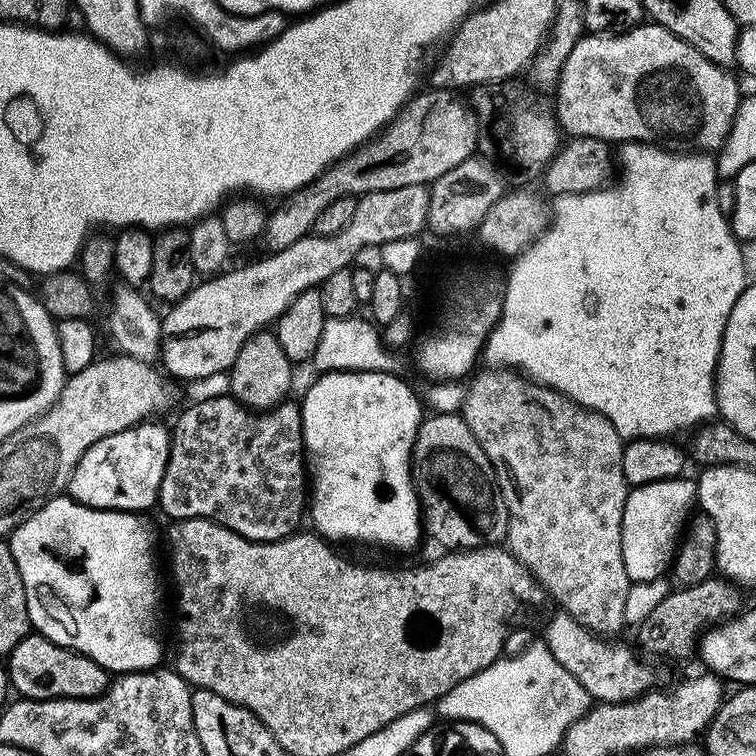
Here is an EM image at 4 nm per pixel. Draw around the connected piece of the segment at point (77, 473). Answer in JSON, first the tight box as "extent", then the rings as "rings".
{"extent":[67,422,170,512],"rings":[[[156,422],[137,424],[134,428],[115,432],[98,442],[94,442],[82,454],[82,458],[72,471],[72,477],[68,479],[67,495],[80,504],[85,504],[88,508],[110,508],[117,512],[126,512],[144,510],[140,508],[148,508],[151,504],[153,507],[160,495],[162,474],[166,470],[170,432],[167,427],[163,428],[160,424],[152,423]]]}

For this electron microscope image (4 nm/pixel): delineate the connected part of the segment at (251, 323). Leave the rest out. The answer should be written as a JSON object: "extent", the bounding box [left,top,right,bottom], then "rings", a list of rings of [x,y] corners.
{"extent":[160,184,429,380],"rings":[[[423,184],[402,186],[398,190],[382,190],[359,197],[351,221],[344,228],[338,228],[327,234],[309,234],[295,240],[290,246],[277,248],[271,254],[256,260],[253,264],[244,264],[241,268],[229,267],[211,278],[197,283],[181,300],[176,301],[162,316],[162,335],[160,338],[160,356],[164,360],[163,367],[176,376],[189,376],[192,380],[200,380],[203,376],[212,376],[215,372],[227,373],[238,358],[242,346],[256,332],[261,331],[267,316],[279,318],[294,300],[303,292],[309,291],[315,282],[322,282],[334,274],[334,270],[342,270],[353,263],[351,261],[363,248],[371,244],[381,246],[392,239],[415,236],[425,231],[428,223],[429,189]]]}

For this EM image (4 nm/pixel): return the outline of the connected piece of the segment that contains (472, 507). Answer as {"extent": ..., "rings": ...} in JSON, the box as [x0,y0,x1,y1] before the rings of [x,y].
{"extent":[410,412,508,550],"rings":[[[436,412],[422,420],[410,460],[414,465],[415,479],[428,483],[432,501],[429,504],[427,501],[426,504],[426,520],[427,523],[428,520],[432,523],[432,532],[441,544],[441,549],[459,550],[499,545],[507,537],[508,507],[496,480],[496,469],[493,468],[490,458],[486,458],[486,450],[478,446],[478,438],[474,438],[470,426],[466,426],[463,415],[456,412]]]}

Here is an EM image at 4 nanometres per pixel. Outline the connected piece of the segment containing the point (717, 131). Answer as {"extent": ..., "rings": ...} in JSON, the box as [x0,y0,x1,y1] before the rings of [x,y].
{"extent":[554,22,742,150],"rings":[[[641,22],[635,28],[620,30],[615,34],[585,34],[576,41],[566,62],[560,67],[558,73],[560,85],[557,86],[556,98],[554,97],[554,119],[569,137],[585,136],[586,138],[598,138],[605,142],[613,142],[612,140],[616,140],[615,142],[644,142],[649,138],[656,138],[652,136],[673,136],[676,140],[688,140],[691,136],[696,136],[701,132],[704,135],[705,146],[703,145],[703,147],[712,148],[708,150],[716,150],[723,144],[742,99],[742,91],[740,92],[735,78],[728,72],[731,71],[727,67],[710,62],[710,58],[706,58],[706,54],[698,54],[698,50],[694,50],[694,46],[682,42],[682,38],[670,34],[670,30],[666,30],[655,22]]]}

